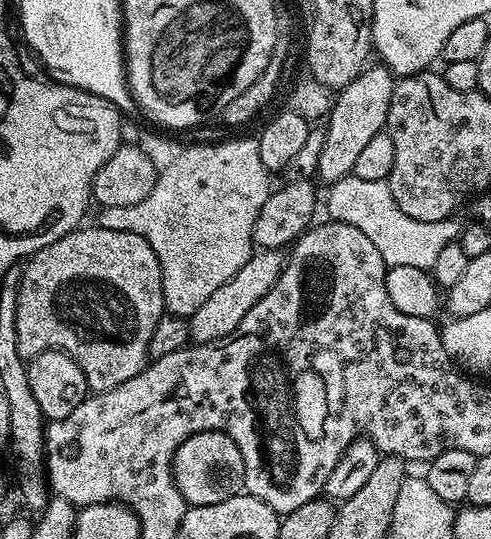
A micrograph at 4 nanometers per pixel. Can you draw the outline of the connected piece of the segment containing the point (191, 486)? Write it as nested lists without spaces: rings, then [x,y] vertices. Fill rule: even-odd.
[[[197,432],[175,450],[173,480],[186,505],[214,504],[242,495],[245,467],[239,446],[225,432]]]

